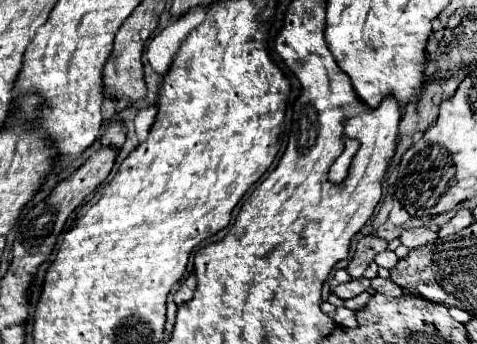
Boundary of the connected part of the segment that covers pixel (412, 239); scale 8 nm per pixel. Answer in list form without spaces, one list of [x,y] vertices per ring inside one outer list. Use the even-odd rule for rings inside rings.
[[[407,230],[401,234],[401,244],[407,246],[407,248],[419,248],[423,244],[429,244],[435,240],[435,236],[429,232],[429,230]]]

